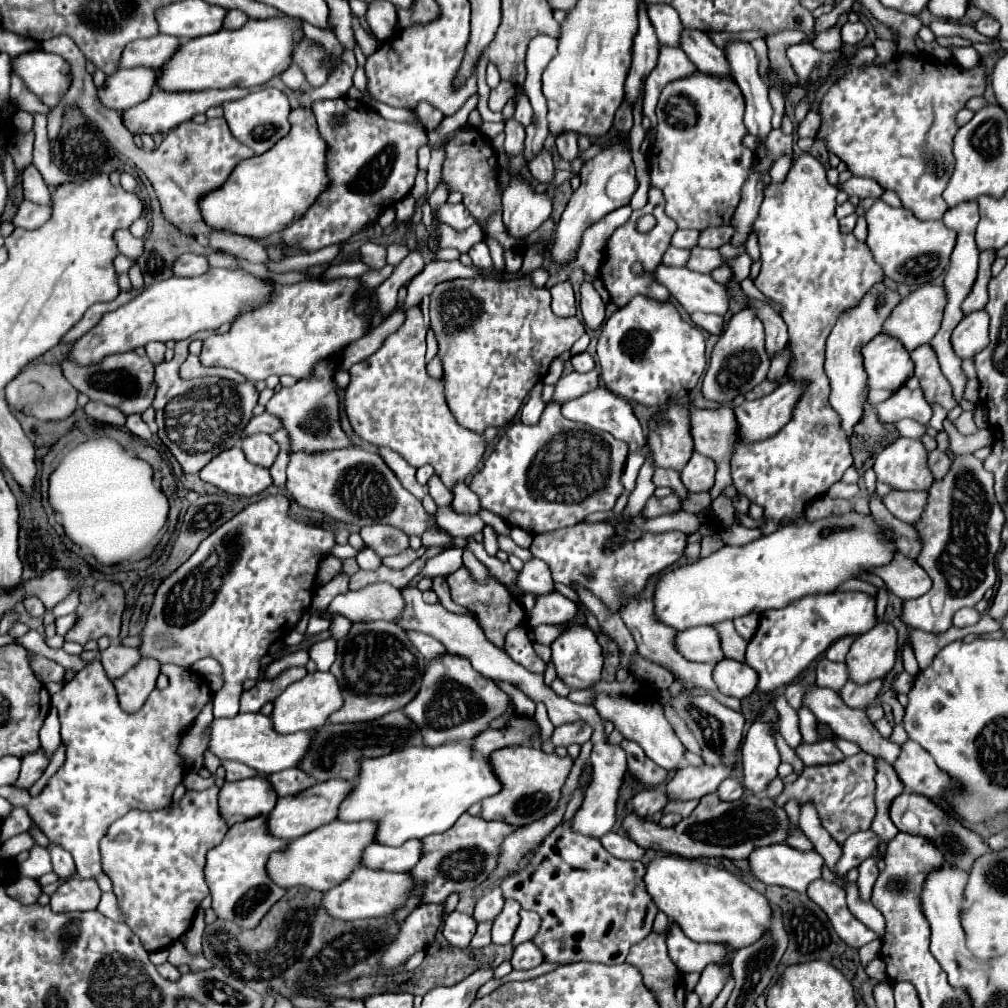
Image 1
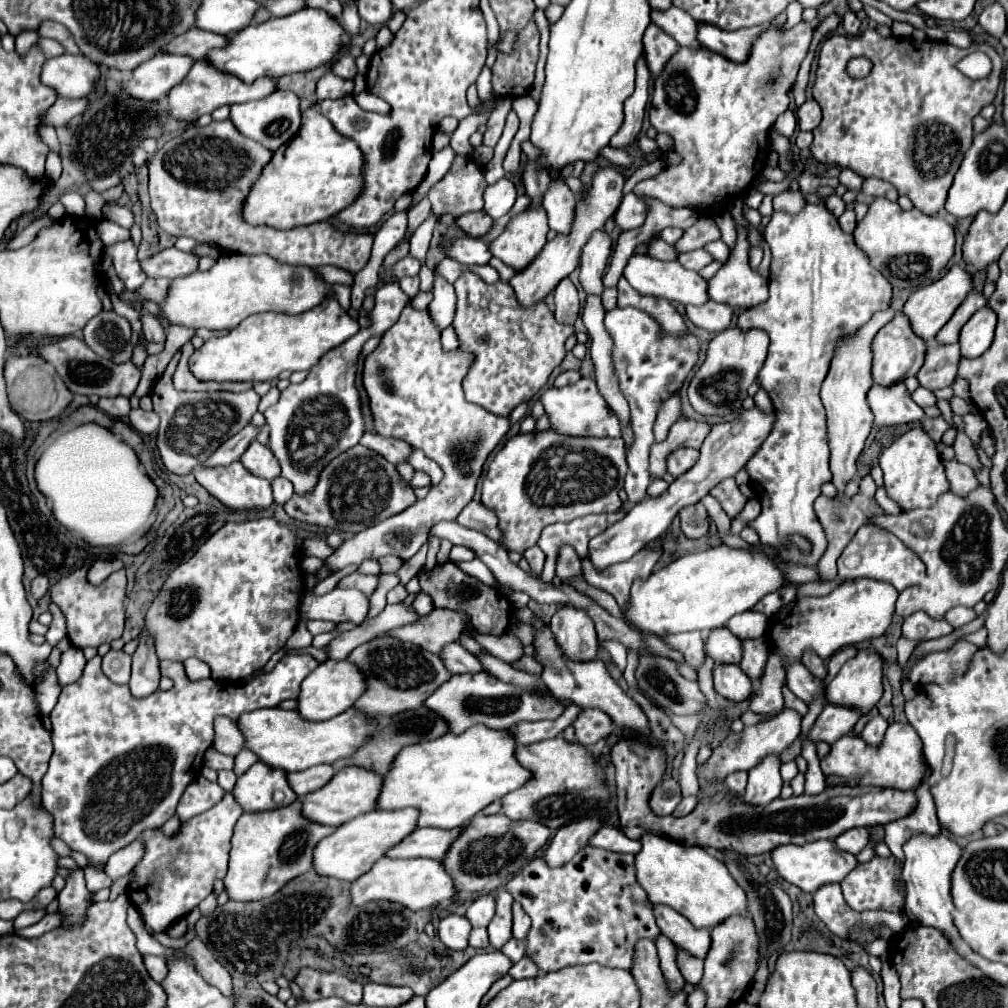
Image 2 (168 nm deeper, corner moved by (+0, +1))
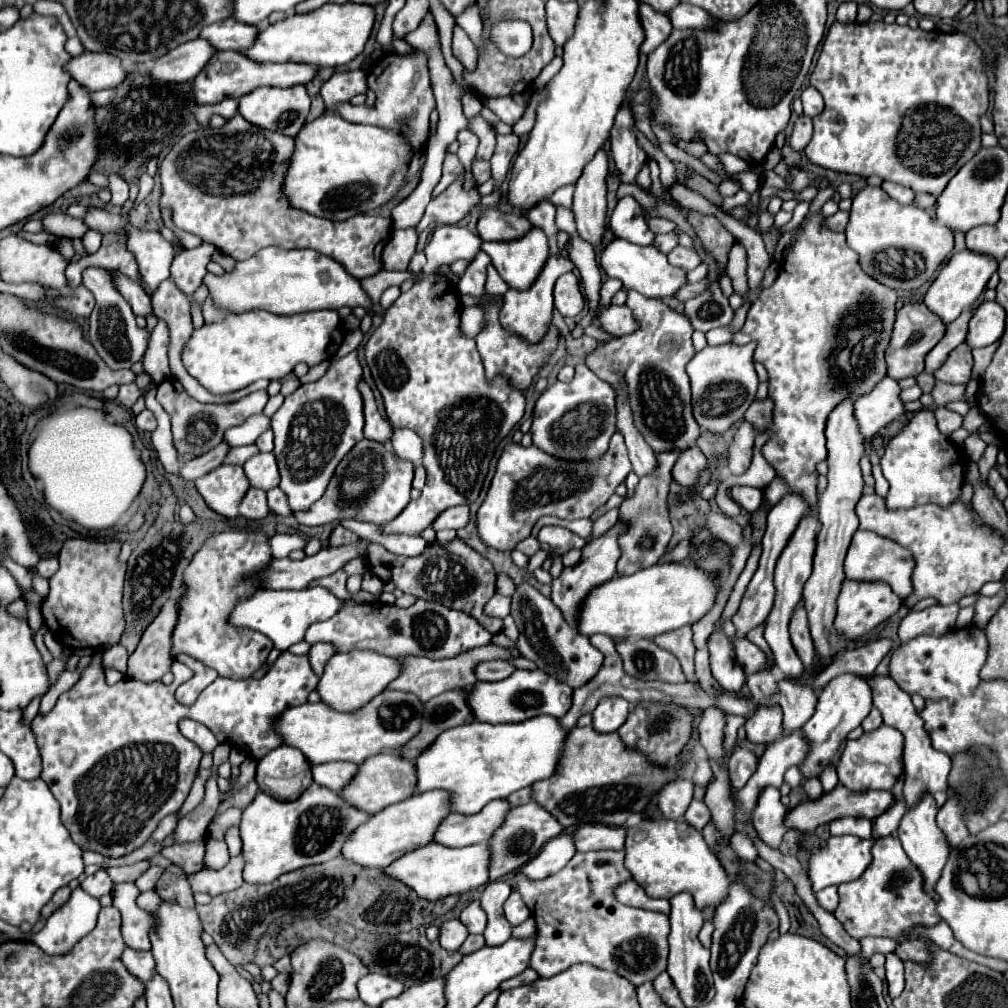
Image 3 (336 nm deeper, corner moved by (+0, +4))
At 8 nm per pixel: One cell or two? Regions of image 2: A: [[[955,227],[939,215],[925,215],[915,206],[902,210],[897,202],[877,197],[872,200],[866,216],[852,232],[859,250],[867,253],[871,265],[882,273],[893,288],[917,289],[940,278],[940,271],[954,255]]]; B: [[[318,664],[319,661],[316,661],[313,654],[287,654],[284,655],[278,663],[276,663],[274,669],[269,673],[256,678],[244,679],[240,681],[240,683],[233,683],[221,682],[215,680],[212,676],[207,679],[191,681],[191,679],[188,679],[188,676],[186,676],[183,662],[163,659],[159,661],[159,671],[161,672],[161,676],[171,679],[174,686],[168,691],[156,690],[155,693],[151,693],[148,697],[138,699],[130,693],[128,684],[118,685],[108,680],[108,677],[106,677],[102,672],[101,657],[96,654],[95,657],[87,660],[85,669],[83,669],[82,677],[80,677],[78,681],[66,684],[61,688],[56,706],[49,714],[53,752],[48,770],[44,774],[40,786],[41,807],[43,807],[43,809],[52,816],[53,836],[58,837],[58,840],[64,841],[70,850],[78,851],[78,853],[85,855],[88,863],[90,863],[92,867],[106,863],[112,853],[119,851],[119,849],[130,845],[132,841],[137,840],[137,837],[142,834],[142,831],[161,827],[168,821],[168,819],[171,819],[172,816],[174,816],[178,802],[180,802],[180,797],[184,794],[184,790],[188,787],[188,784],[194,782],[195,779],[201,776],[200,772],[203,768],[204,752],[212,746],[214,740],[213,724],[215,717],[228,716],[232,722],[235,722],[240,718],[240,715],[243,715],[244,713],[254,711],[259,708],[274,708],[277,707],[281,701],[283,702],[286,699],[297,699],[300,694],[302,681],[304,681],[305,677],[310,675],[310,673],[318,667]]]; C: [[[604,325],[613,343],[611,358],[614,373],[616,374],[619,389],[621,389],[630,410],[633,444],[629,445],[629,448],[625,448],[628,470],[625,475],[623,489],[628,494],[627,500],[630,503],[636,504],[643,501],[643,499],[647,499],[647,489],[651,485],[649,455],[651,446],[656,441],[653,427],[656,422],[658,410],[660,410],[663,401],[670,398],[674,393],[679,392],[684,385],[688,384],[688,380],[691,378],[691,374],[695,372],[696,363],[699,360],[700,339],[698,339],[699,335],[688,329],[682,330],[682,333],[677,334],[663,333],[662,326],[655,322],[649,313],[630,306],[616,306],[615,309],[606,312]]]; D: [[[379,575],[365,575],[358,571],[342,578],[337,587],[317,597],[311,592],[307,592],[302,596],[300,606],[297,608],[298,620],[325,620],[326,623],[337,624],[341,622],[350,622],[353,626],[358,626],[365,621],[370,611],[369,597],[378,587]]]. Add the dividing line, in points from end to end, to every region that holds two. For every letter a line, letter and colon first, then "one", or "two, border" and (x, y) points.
A: one
B: one
C: one
D: two, border (337, 587), (357, 588), (368, 598)

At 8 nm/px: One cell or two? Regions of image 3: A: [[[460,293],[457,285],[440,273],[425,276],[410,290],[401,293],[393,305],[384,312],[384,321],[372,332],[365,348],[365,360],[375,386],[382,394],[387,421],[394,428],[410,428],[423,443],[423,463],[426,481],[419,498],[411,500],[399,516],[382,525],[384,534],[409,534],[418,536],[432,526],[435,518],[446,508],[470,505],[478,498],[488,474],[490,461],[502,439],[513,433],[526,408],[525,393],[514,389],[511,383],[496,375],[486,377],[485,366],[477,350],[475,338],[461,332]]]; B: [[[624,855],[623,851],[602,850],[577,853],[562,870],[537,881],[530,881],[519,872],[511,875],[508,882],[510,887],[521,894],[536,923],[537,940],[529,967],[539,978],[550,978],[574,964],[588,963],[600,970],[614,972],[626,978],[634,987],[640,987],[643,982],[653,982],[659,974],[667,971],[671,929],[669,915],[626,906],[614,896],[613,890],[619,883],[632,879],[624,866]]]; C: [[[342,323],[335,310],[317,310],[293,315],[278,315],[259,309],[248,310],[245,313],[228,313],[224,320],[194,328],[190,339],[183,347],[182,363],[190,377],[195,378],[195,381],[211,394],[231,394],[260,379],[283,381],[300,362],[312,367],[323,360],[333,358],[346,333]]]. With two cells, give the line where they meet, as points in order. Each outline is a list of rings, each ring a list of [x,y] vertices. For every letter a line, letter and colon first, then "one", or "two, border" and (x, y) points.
A: one
B: one
C: one

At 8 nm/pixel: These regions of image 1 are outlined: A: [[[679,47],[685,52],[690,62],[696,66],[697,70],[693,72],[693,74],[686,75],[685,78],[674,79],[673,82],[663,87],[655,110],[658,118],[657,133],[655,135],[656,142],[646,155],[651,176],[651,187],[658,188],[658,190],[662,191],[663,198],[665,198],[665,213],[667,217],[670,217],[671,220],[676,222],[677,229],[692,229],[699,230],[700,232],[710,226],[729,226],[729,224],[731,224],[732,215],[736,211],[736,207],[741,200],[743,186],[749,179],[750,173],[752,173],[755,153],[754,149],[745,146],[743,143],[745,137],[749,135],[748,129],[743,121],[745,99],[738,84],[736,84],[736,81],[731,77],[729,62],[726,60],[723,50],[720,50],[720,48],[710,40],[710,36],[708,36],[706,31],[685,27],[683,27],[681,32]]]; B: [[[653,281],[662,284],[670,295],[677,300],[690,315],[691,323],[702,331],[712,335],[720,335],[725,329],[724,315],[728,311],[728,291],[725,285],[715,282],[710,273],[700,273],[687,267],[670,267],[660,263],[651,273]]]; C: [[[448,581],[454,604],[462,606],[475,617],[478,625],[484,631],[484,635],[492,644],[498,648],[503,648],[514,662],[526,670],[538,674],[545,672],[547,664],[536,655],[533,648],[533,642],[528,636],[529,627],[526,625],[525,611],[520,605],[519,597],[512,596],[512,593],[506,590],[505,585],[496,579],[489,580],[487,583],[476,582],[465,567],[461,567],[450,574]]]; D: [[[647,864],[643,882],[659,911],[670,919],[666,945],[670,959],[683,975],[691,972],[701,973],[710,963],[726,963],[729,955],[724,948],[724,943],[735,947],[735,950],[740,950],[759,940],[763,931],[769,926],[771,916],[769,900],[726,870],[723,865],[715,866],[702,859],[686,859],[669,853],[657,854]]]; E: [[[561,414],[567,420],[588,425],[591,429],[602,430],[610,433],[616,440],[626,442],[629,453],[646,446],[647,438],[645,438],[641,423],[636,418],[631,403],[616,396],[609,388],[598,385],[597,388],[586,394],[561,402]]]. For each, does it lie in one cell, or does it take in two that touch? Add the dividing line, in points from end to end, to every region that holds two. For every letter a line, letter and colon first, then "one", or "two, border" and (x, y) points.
A: two, border (697, 70), (714, 75), (730, 77)
B: two, border (691, 315), (694, 311), (723, 315)
C: two, border (525, 624), (514, 626), (504, 636), (503, 647)
D: two, border (670, 923), (674, 922), (695, 941), (711, 941), (723, 945)
E: one

